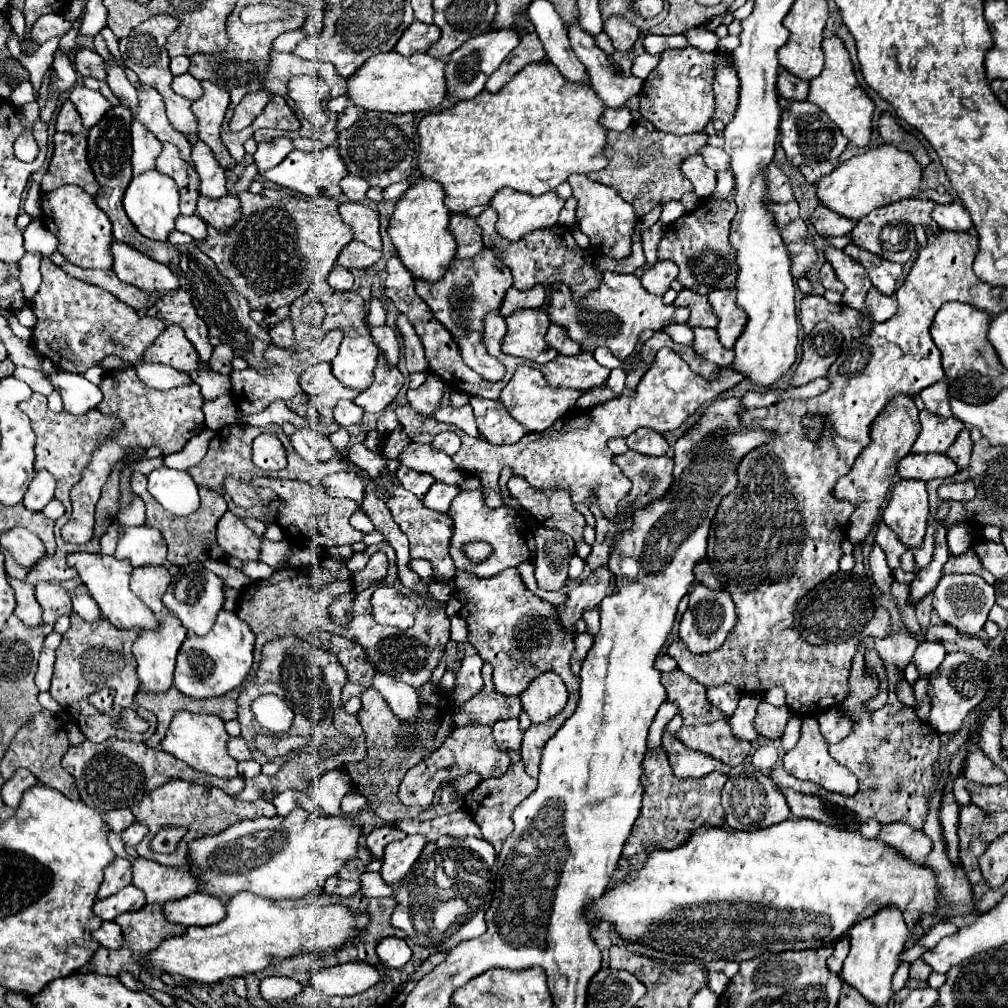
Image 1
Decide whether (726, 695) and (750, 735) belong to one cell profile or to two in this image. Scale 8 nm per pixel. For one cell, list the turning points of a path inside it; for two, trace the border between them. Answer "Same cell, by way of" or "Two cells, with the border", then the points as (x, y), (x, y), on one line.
Two cells, with the border (728, 719), (734, 714), (734, 711), (736, 711), (736, 709), (738, 708), (738, 703), (741, 699), (741, 694)

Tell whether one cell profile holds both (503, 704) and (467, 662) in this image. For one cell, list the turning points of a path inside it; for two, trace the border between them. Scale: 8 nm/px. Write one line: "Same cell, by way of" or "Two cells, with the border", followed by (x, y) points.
Two cells, with the border (463, 704), (484, 688), (481, 670), (485, 663)

